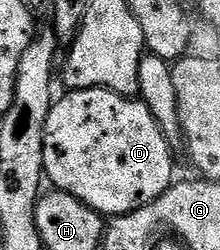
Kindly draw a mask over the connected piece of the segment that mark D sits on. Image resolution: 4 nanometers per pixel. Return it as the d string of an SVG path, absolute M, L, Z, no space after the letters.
M75 89L65 94L67 97L59 96L57 100L51 104L50 114L46 120L44 127L44 167L46 168L44 177L47 182L50 181L55 190L60 193L71 193L76 199L80 199L88 207L92 207L97 213L102 214L103 218L113 219L122 217L126 213L136 211L140 207L144 207L148 203L152 203L156 199L160 199L160 195L164 195L164 191L168 191L176 180L174 174L174 157L170 151L172 149L171 142L166 140L164 134L160 131L160 127L156 123L156 119L141 99L134 97L121 97L119 93L114 93L110 89Z

